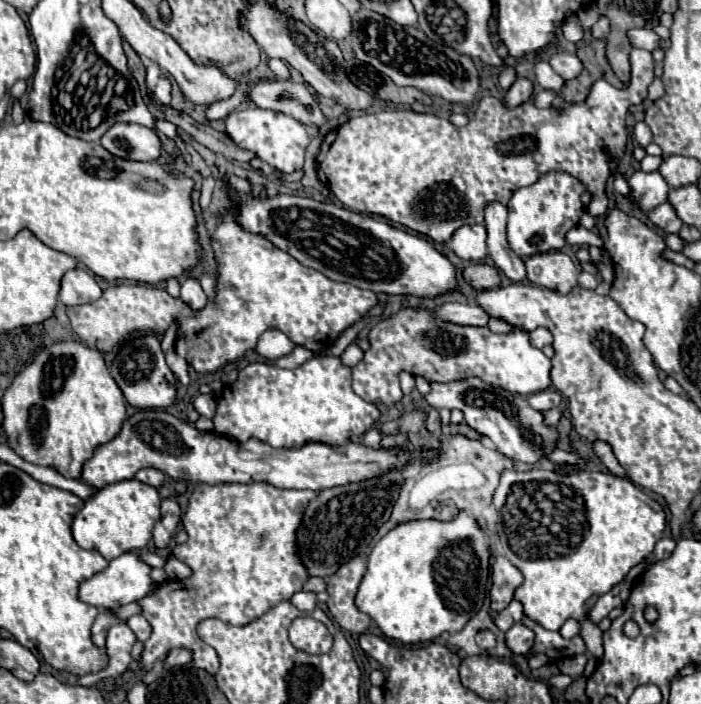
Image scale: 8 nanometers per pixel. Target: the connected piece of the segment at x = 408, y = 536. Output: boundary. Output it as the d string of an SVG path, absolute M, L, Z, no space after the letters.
M459 512L451 520L399 522L371 550L355 604L377 622L385 636L405 644L431 642L443 632L459 632L481 610L487 598L489 556L489 538L469 512Z

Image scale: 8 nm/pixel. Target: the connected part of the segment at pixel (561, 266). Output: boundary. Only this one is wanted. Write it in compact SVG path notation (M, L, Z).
M543 252L527 258L527 278L537 284L551 288L559 294L567 294L577 284L577 268L573 260L563 252Z

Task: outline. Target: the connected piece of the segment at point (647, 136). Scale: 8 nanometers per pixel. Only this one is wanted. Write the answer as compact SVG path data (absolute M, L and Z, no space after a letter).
M637 122L635 124L635 128L633 128L633 136L635 136L635 140L639 142L639 146L647 146L649 142L651 142L651 130L649 130L649 126L645 124L645 122Z

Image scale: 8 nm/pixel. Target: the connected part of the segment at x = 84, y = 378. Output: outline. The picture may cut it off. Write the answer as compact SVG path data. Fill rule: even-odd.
M79 340L55 342L19 372L3 398L7 444L27 462L51 466L67 478L79 478L81 466L99 444L119 434L125 420L121 388L107 370L103 354Z

